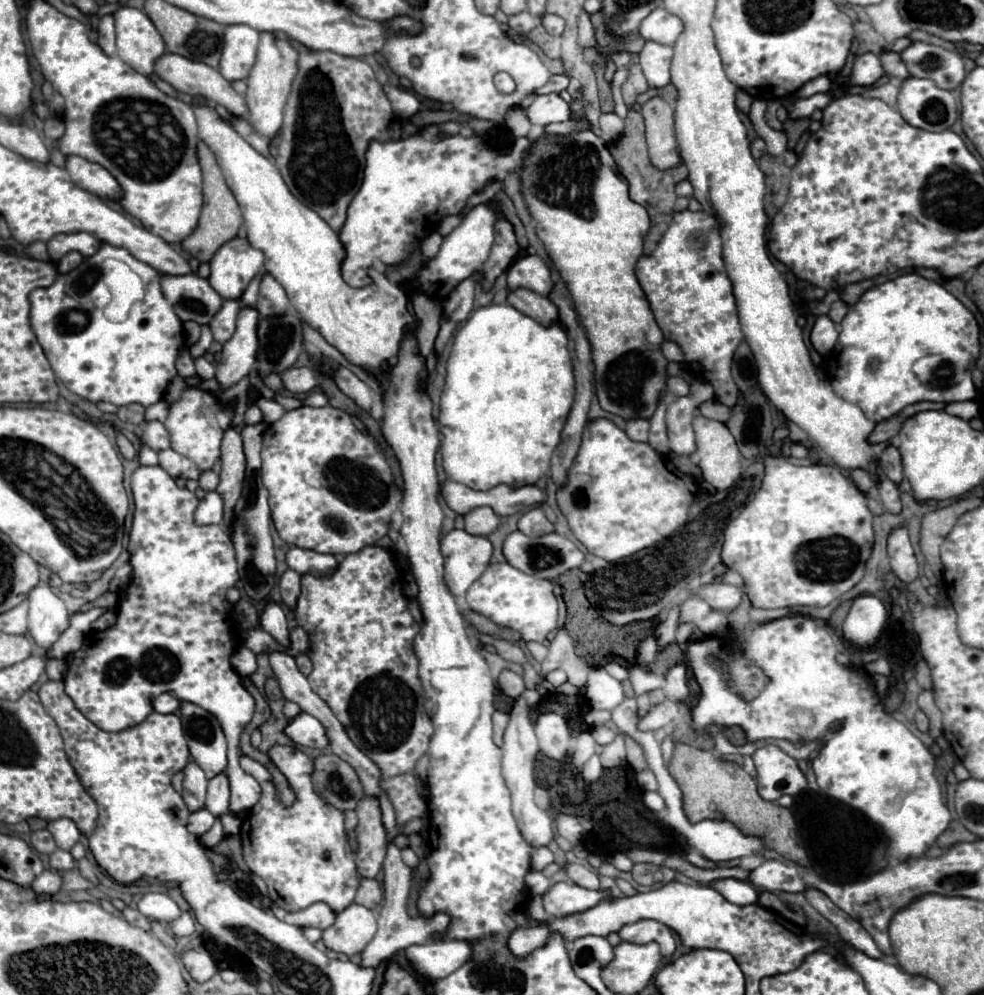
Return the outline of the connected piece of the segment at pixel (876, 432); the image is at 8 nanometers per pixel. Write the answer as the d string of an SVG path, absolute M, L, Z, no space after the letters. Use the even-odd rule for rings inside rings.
M923 401L923 403L909 405L909 407L905 407L901 413L897 413L893 419L877 423L875 429L873 429L873 433L869 435L869 443L885 443L887 439L891 439L893 435L899 433L899 427L901 427L901 423L903 423L907 417L911 417L911 415L915 415L915 413L921 413L921 411L927 411L927 409L943 409L943 407L945 407L943 403L933 403L933 401Z

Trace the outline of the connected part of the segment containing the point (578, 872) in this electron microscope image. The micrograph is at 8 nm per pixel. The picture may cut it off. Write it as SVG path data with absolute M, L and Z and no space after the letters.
M567 865L567 875L571 877L573 883L577 883L579 887L585 887L585 889L593 889L593 891L599 891L601 889L601 881L599 881L599 875L583 865Z

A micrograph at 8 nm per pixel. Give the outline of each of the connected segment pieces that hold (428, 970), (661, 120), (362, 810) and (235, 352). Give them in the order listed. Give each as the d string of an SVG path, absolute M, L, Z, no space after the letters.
M445 939L429 945L411 945L405 953L417 973L443 979L473 959L473 943Z
M651 97L641 105L641 115L645 119L645 135L649 147L649 159L657 169L671 169L681 163L677 143L675 143L675 109L661 97Z
M365 797L357 805L357 871L361 877L377 877L385 859L385 829L381 825L381 811L373 797Z
M241 309L237 329L223 345L223 355L217 363L215 379L221 389L229 389L253 371L253 357L257 355L257 319L255 309Z

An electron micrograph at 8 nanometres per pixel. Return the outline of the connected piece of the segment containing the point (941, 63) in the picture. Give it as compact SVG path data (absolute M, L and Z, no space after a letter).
M915 41L901 53L901 57L913 77L931 79L941 89L953 91L965 79L965 63L955 51Z

